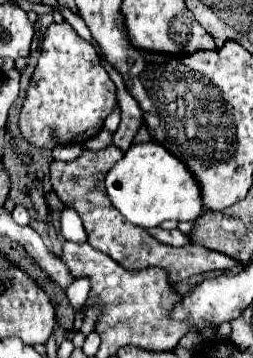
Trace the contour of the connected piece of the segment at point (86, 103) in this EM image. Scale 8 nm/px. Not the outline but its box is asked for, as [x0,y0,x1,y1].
[19,21,117,149]

